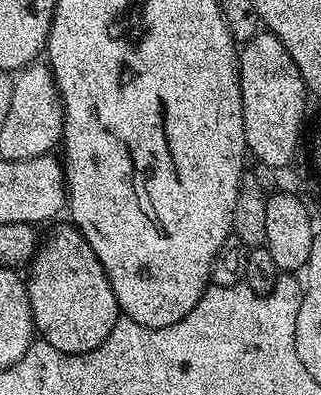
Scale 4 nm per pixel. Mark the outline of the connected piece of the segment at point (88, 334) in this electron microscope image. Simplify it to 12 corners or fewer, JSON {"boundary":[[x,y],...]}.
{"boundary":[[74,225],[31,260],[42,340],[66,353],[107,341],[121,316],[93,247]]}

